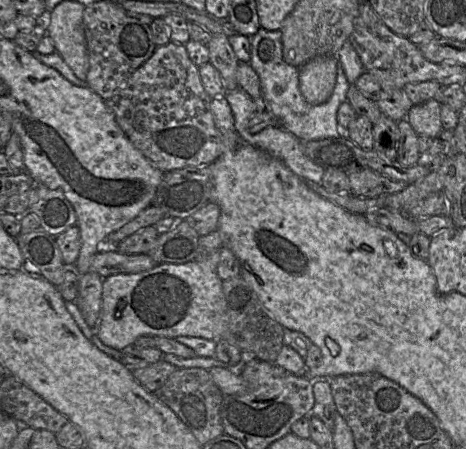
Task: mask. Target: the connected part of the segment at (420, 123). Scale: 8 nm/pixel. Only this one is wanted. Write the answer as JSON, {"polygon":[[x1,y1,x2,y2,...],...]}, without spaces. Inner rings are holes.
{"polygon":[[436,99,413,105,406,119,417,135,436,138,444,130,441,121,441,103]]}

